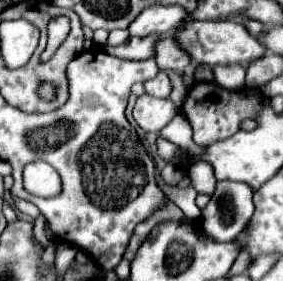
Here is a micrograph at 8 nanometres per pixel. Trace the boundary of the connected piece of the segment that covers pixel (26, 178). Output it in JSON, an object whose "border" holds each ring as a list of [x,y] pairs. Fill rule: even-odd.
{"border":[[[34,162],[25,166],[23,171],[23,184],[25,189],[33,195],[51,197],[60,193],[61,179],[56,170],[45,162]]]}

